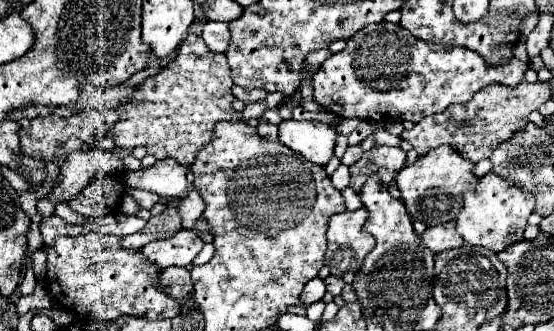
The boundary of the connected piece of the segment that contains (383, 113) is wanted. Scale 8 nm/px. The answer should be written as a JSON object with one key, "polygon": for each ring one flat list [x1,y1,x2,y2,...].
{"polygon":[[380,22,380,24,364,26,348,40,348,46,342,52,326,58,320,70,312,76,312,88,314,88,314,100,340,118,360,118,376,124,410,120,416,124,424,116,444,112,452,104,462,104,472,100,472,96,486,84,492,82,506,84,506,86,518,84,524,80,526,70,528,64,520,62,518,58,512,58,512,64,502,64,500,68,488,68,488,64,480,60,478,52,472,52,468,48,440,48,416,40,414,36,404,32,400,24]]}

